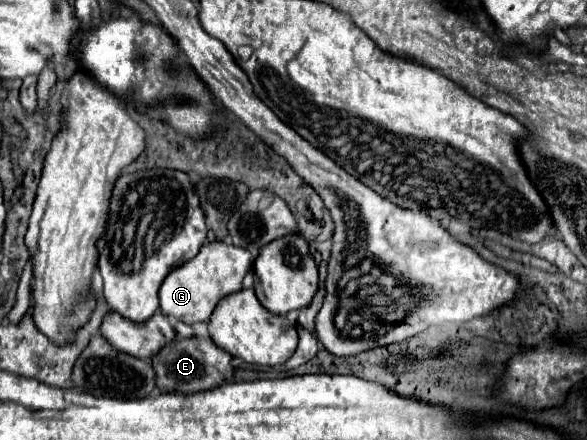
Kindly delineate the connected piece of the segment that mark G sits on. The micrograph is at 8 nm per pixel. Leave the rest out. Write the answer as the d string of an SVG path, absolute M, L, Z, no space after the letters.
M222 240L208 242L200 248L200 252L184 262L182 266L170 272L160 286L160 308L164 316L174 320L194 324L208 322L214 306L228 294L238 292L242 288L242 280L252 266L252 256L248 250L238 248L234 244L226 244Z

